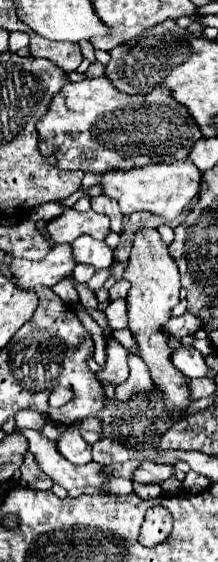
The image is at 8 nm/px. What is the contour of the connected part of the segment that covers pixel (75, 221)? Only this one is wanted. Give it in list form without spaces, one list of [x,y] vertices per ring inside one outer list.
[[[67,208],[57,220],[51,220],[47,224],[47,230],[49,238],[57,244],[71,244],[79,234],[97,234],[99,240],[105,240],[109,234],[109,220],[105,214],[97,214],[93,210],[77,212],[73,208]]]

